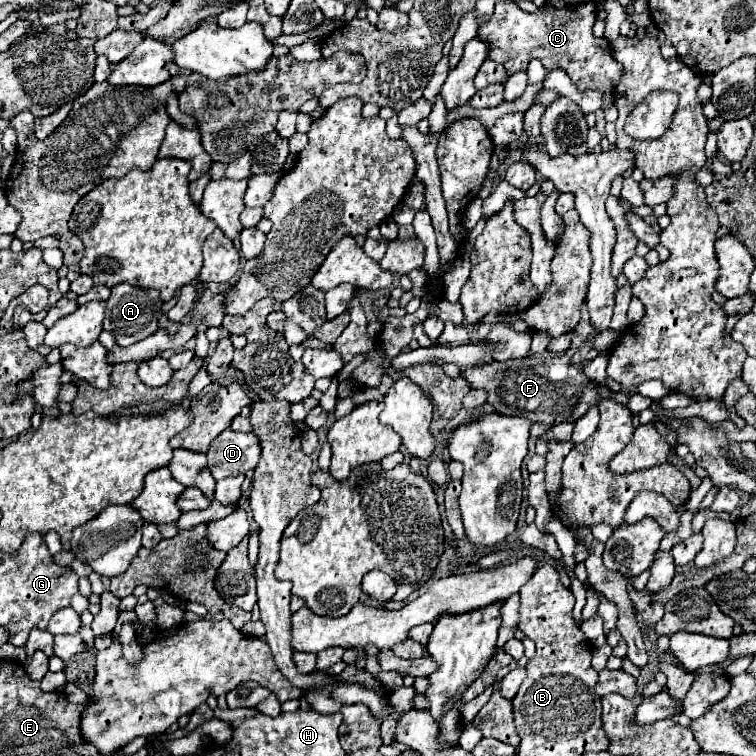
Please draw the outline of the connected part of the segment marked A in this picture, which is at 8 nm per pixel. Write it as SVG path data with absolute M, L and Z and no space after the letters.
M119 284L111 290L111 296L107 300L107 310L105 310L105 324L103 328L109 330L119 346L129 346L135 344L137 340L147 338L157 330L157 318L161 316L161 300L157 298L157 292L137 288L131 284Z

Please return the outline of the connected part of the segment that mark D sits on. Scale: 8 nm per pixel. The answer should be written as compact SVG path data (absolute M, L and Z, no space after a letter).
M223 430L207 448L209 470L215 480L245 474L253 470L259 460L259 444L253 432Z

